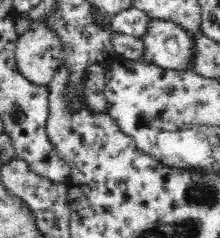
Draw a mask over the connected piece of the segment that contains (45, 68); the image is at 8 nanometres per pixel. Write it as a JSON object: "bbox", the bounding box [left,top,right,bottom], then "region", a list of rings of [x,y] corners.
{"bbox":[16,20,61,84],"region":[[[31,20],[26,26],[28,27],[27,32],[18,37],[16,44],[18,69],[20,69],[20,73],[24,75],[24,77],[27,77],[32,83],[50,84],[53,77],[58,73],[59,67],[61,67],[61,42],[59,42],[57,36],[42,23]]]}

